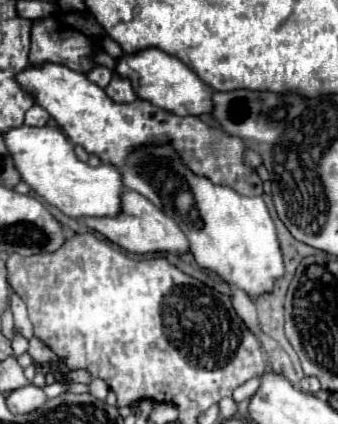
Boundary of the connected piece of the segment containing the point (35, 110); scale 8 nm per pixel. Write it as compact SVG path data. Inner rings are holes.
M34 104L34 106L26 112L26 122L24 122L24 124L28 124L28 126L46 126L48 118L50 118L50 114L48 114L42 106Z

